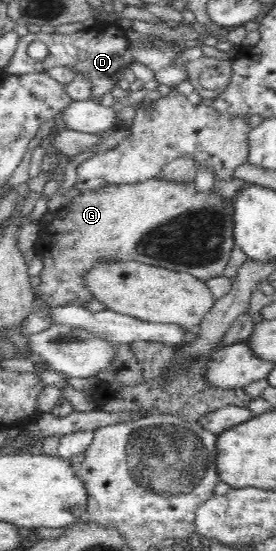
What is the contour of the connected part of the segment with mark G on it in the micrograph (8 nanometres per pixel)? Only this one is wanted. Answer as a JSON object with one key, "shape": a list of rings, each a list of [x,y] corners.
{"shape":[[[159,177],[137,183],[111,184],[93,191],[84,191],[70,202],[53,210],[52,223],[42,224],[33,250],[43,262],[41,284],[34,289],[35,297],[45,305],[84,306],[93,301],[91,291],[83,285],[83,277],[102,262],[135,261],[171,271],[183,271],[199,280],[223,276],[235,239],[233,234],[232,199],[223,200],[212,190],[197,191],[194,181],[175,183]]]}

